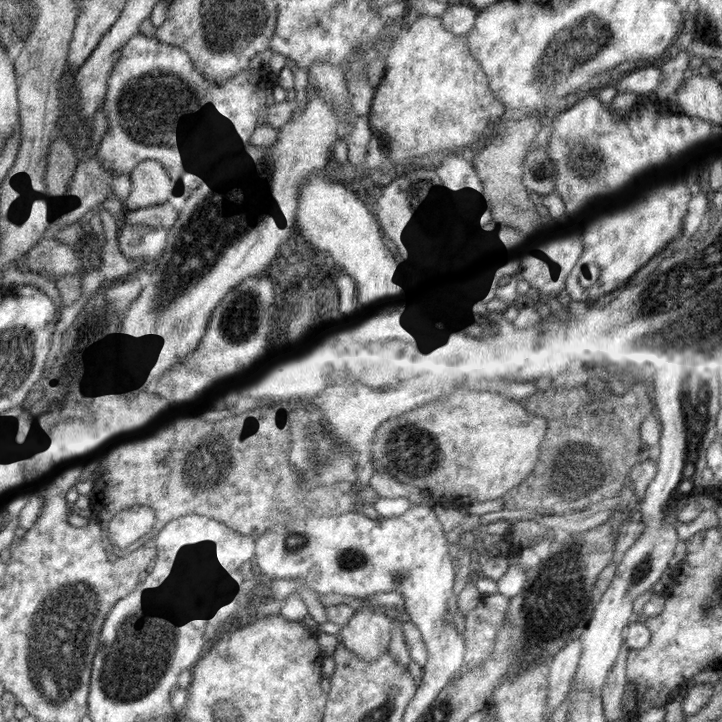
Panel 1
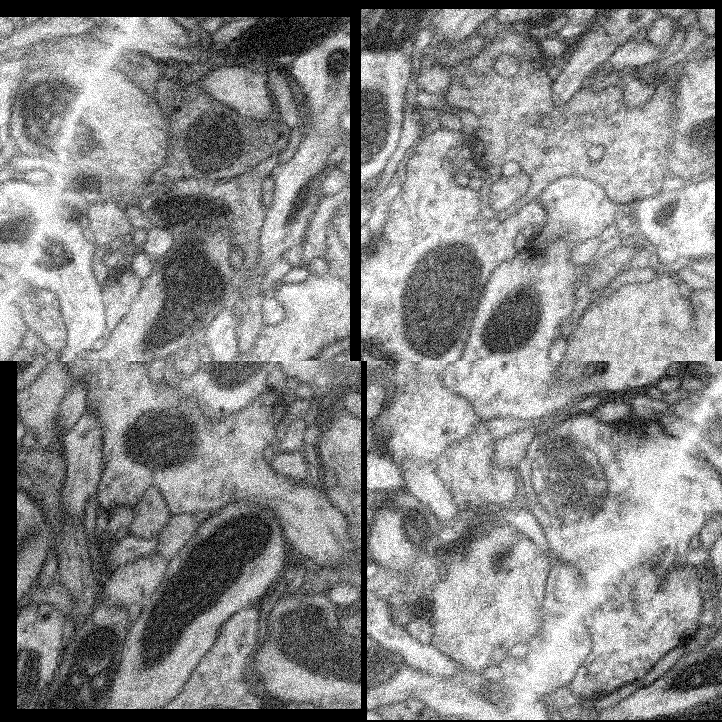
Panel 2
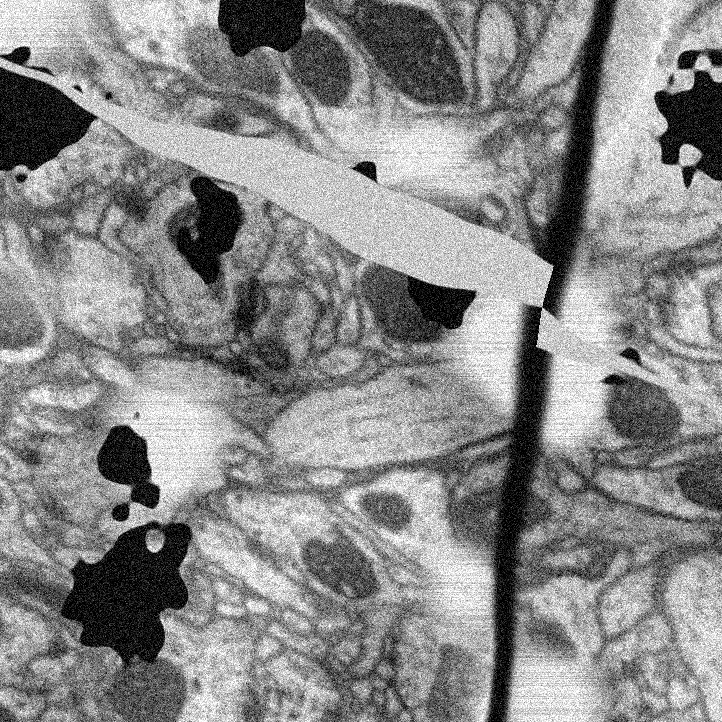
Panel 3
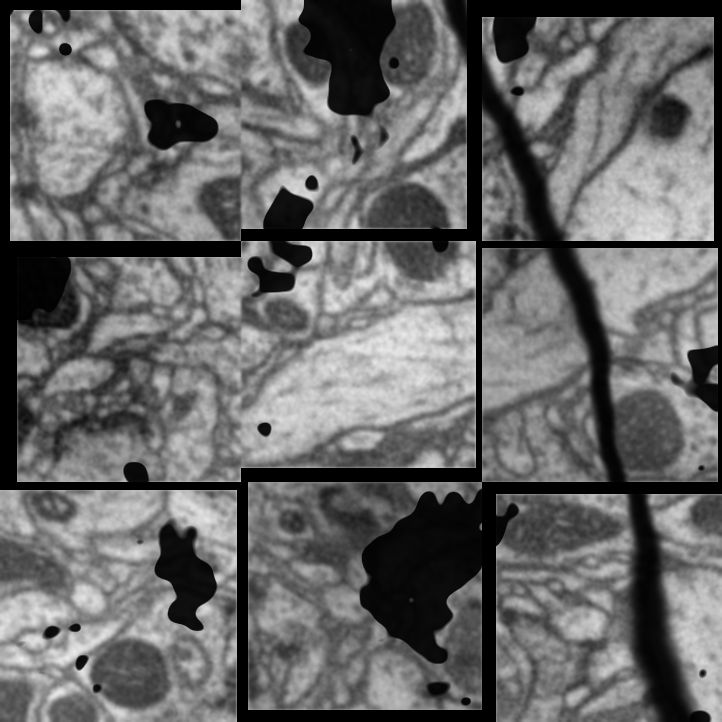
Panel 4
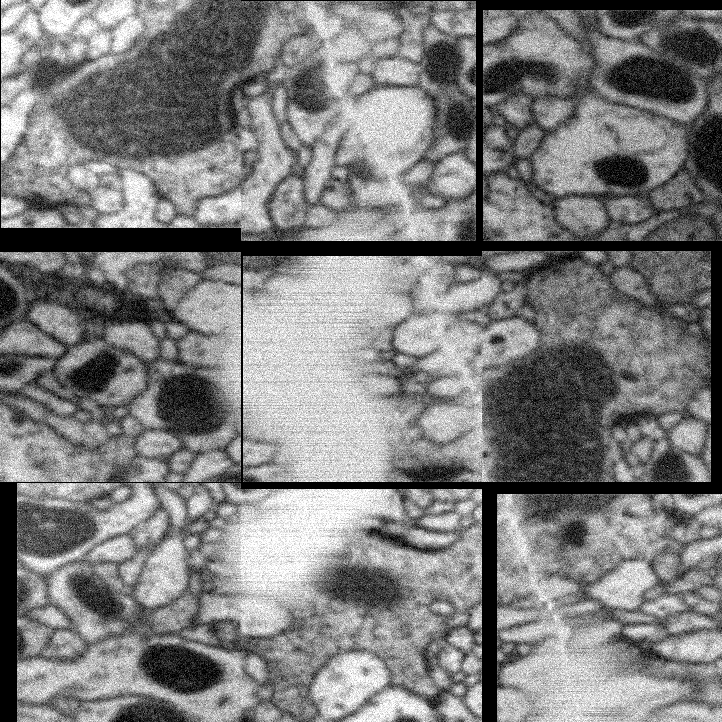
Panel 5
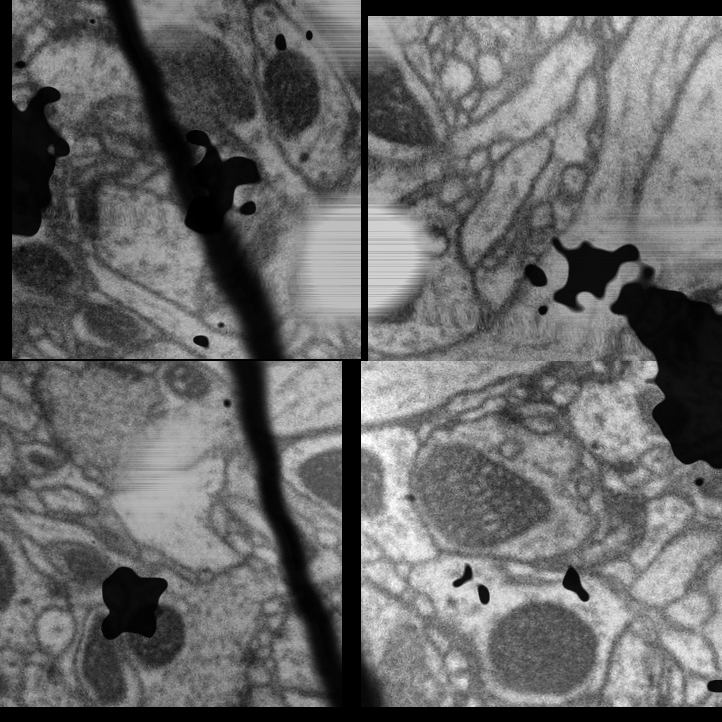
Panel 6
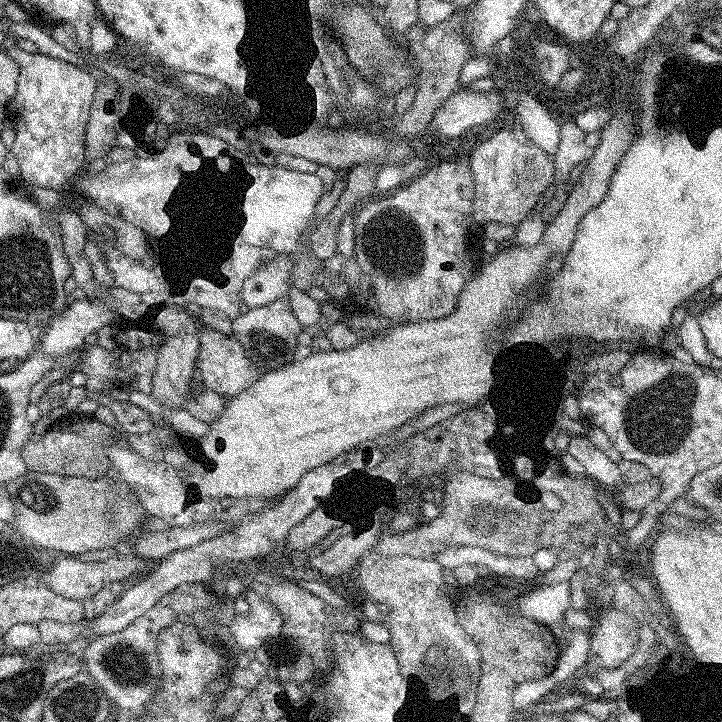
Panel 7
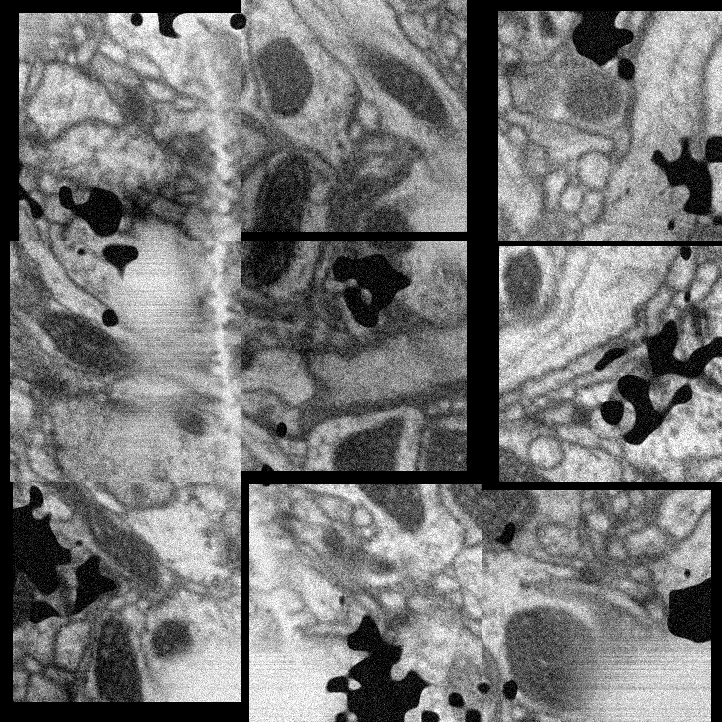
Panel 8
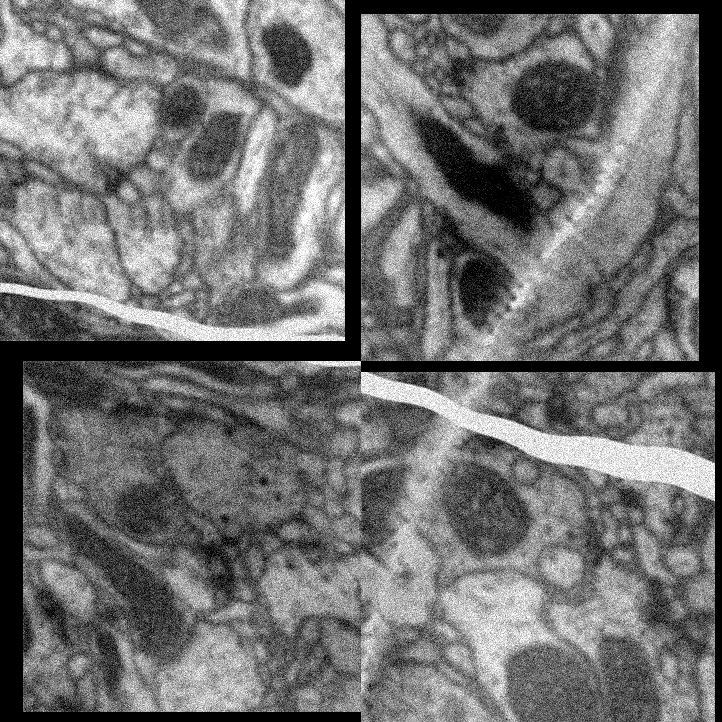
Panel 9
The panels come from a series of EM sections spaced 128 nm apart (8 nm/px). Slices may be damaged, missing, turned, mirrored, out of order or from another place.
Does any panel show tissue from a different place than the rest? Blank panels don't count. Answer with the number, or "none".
5

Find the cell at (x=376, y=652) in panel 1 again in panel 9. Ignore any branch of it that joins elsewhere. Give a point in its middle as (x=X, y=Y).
(x=344, y=645)

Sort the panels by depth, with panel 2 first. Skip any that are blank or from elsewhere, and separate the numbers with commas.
2, 1, 9, 8, 6, 3, 4, 7

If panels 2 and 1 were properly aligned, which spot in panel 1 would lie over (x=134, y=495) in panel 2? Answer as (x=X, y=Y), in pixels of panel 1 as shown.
(x=129, y=167)

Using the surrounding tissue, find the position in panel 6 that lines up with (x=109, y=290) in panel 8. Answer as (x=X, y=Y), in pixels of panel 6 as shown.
(x=144, y=266)

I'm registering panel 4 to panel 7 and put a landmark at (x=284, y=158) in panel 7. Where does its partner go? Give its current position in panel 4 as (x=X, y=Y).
(x=296, y=138)

